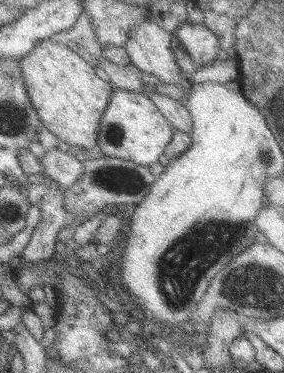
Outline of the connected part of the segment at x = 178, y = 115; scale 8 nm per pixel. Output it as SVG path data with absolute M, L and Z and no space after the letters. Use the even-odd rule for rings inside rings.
M153 88L144 91L157 107L157 111L165 118L167 125L175 131L189 135L191 120L187 113L185 102L178 101L156 92Z

